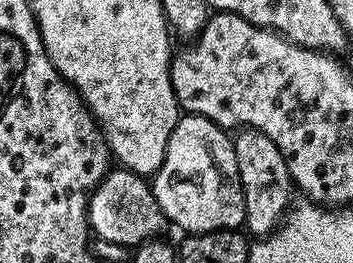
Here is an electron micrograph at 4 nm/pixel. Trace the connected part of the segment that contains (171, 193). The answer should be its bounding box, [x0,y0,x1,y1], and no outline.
[151,113,245,233]

